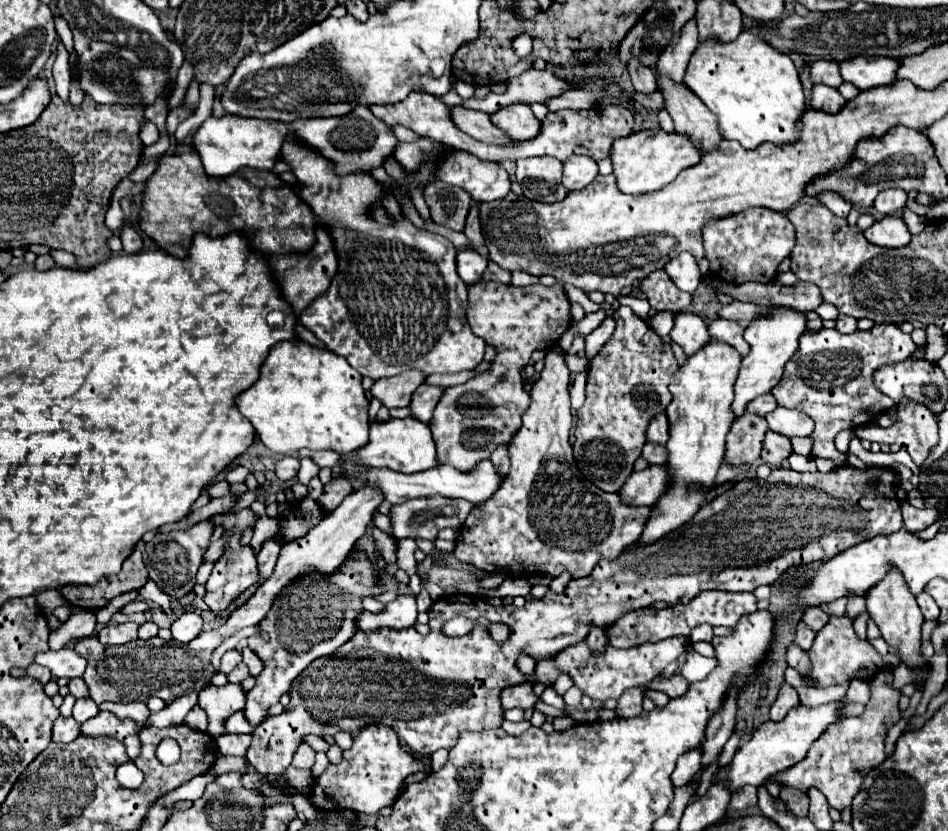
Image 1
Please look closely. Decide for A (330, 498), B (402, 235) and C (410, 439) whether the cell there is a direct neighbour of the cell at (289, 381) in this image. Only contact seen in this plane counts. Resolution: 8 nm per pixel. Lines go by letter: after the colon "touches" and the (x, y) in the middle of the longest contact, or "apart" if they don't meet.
A: apart
B: touches (346, 360)
C: touches (368, 437)

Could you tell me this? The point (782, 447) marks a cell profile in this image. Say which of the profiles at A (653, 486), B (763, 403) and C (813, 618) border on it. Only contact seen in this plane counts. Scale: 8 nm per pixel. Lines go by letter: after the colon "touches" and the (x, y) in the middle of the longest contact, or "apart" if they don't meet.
A: apart
B: apart
C: apart

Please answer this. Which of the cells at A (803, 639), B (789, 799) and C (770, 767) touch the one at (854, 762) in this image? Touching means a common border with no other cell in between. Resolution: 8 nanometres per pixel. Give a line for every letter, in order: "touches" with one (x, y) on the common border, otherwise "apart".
A: apart
B: touches (795, 788)
C: touches (808, 751)

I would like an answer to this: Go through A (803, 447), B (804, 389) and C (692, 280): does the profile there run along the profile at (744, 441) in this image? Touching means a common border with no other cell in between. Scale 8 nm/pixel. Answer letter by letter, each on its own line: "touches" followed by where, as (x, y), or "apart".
A: apart
B: apart
C: apart

